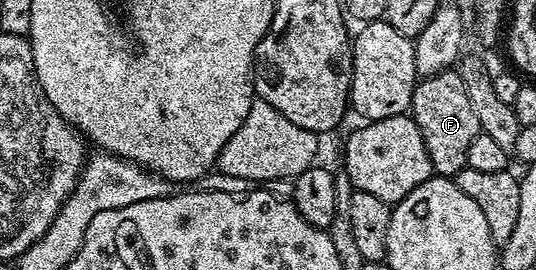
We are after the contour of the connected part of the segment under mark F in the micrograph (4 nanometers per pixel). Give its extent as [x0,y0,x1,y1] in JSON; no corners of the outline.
[409,70,480,178]

